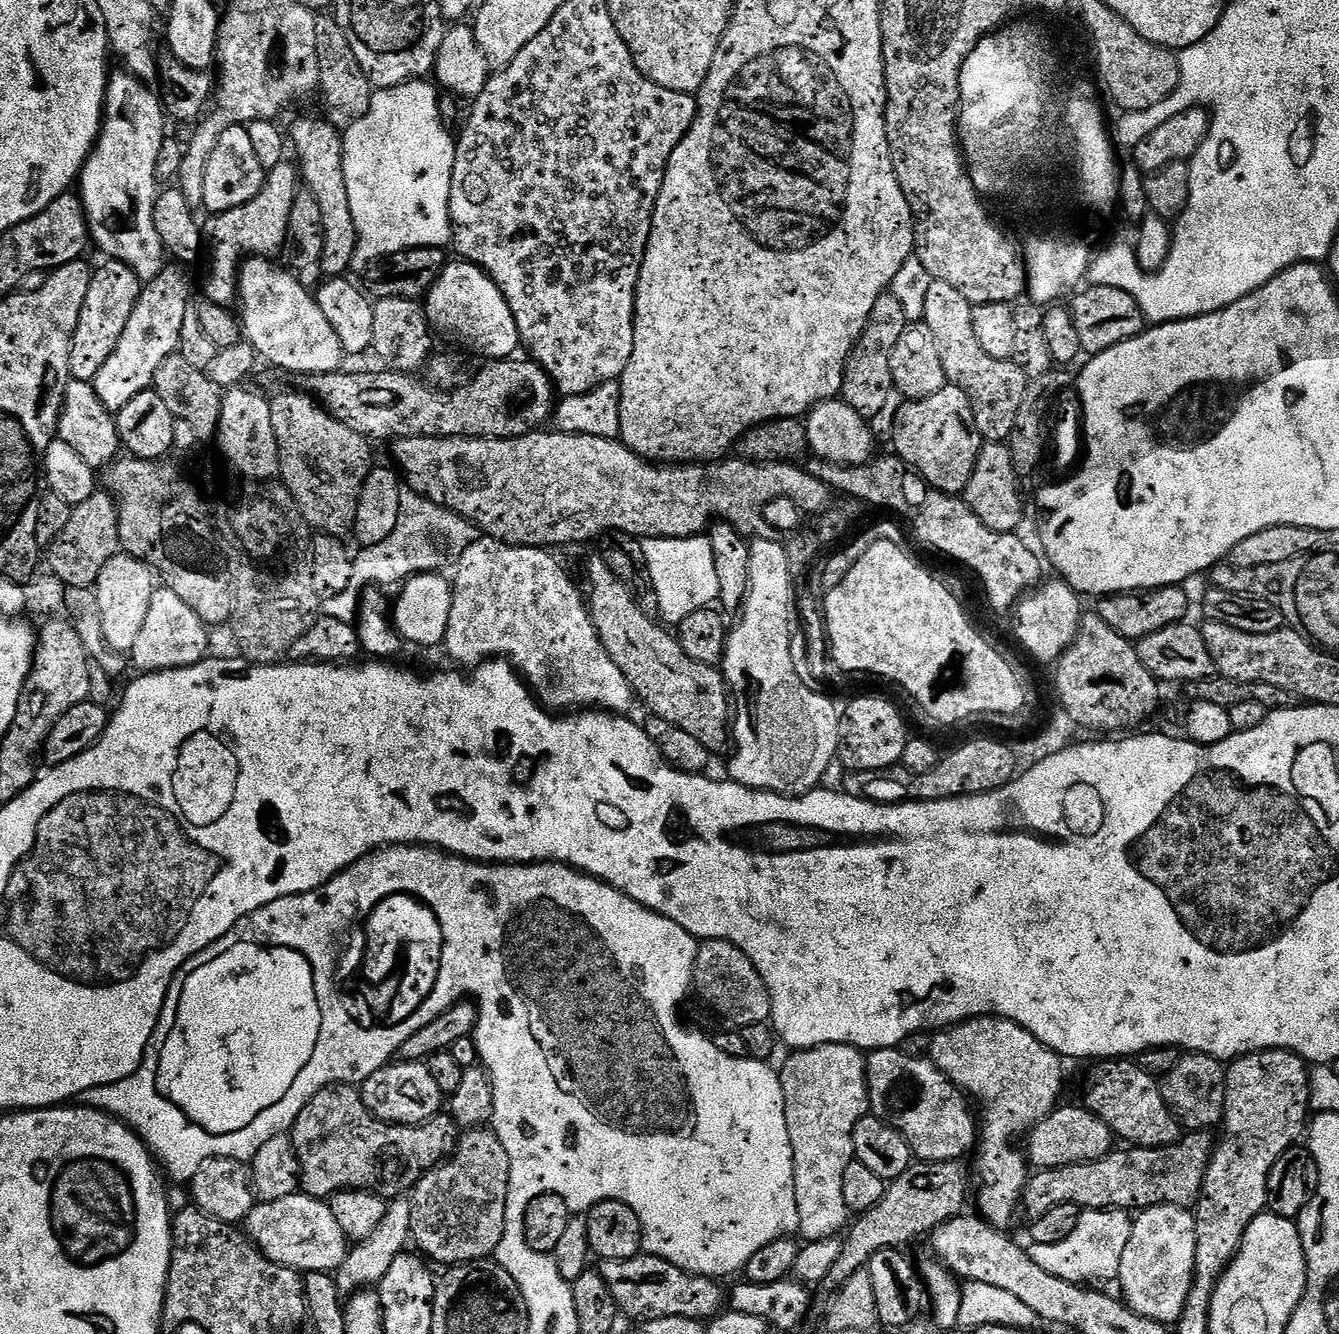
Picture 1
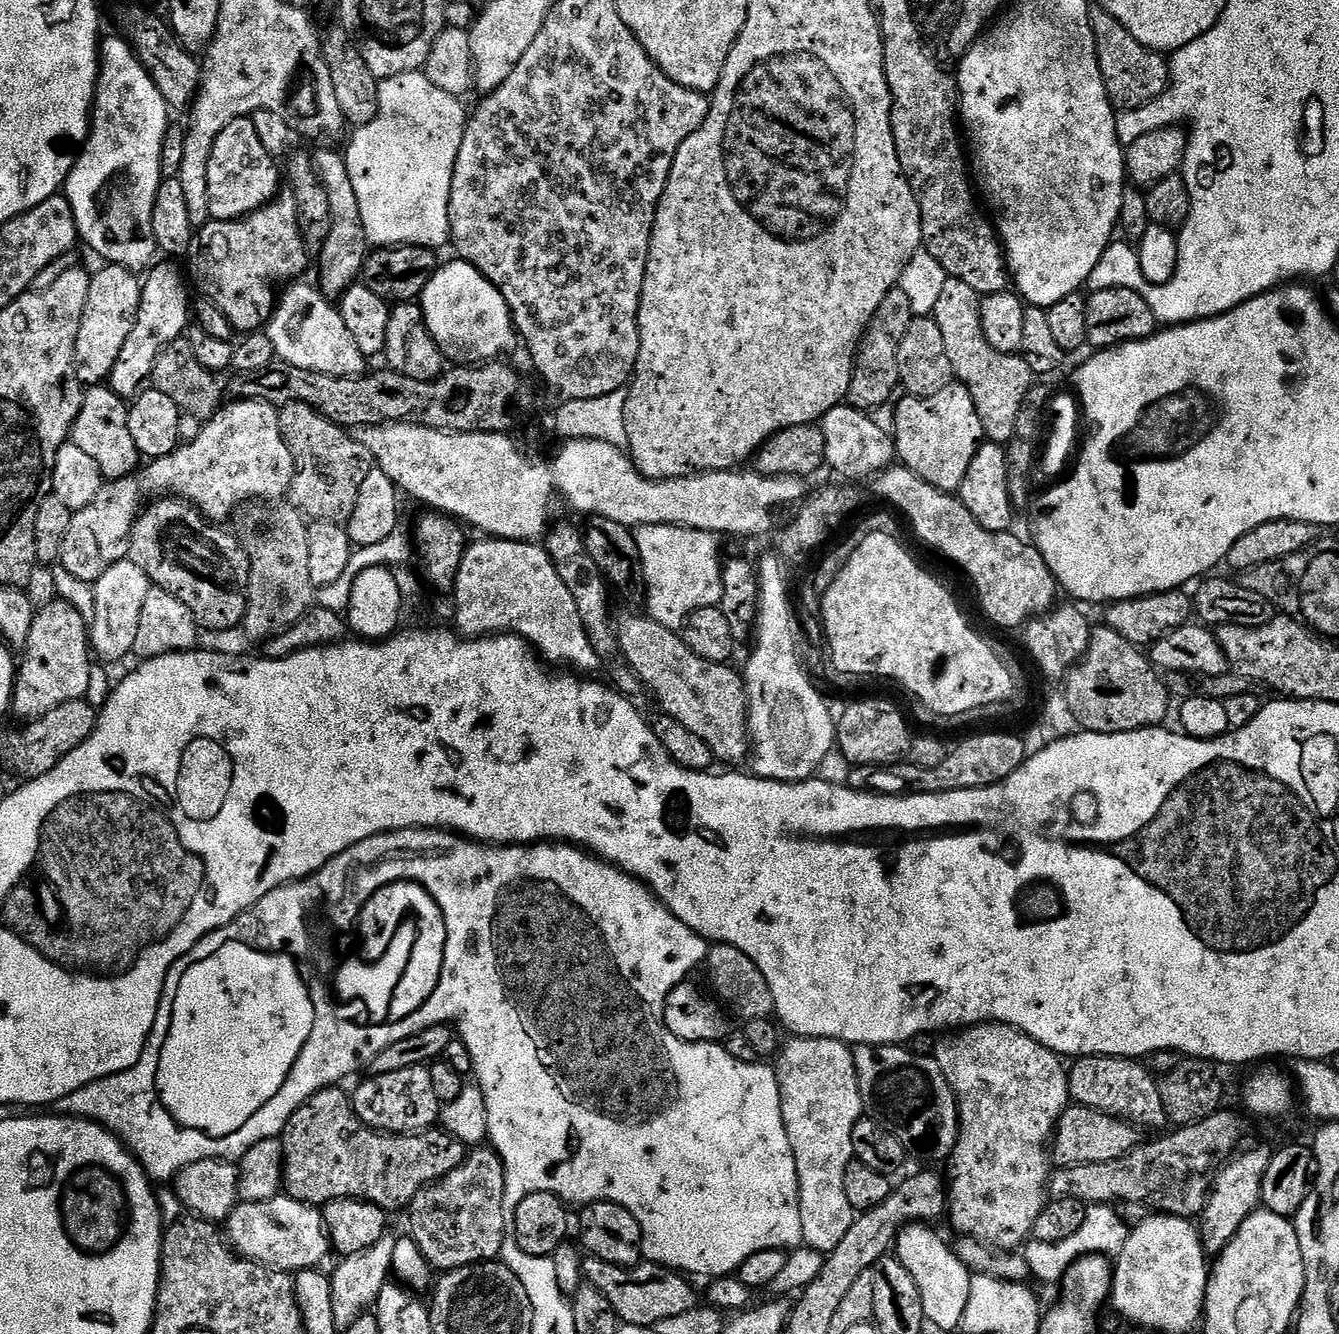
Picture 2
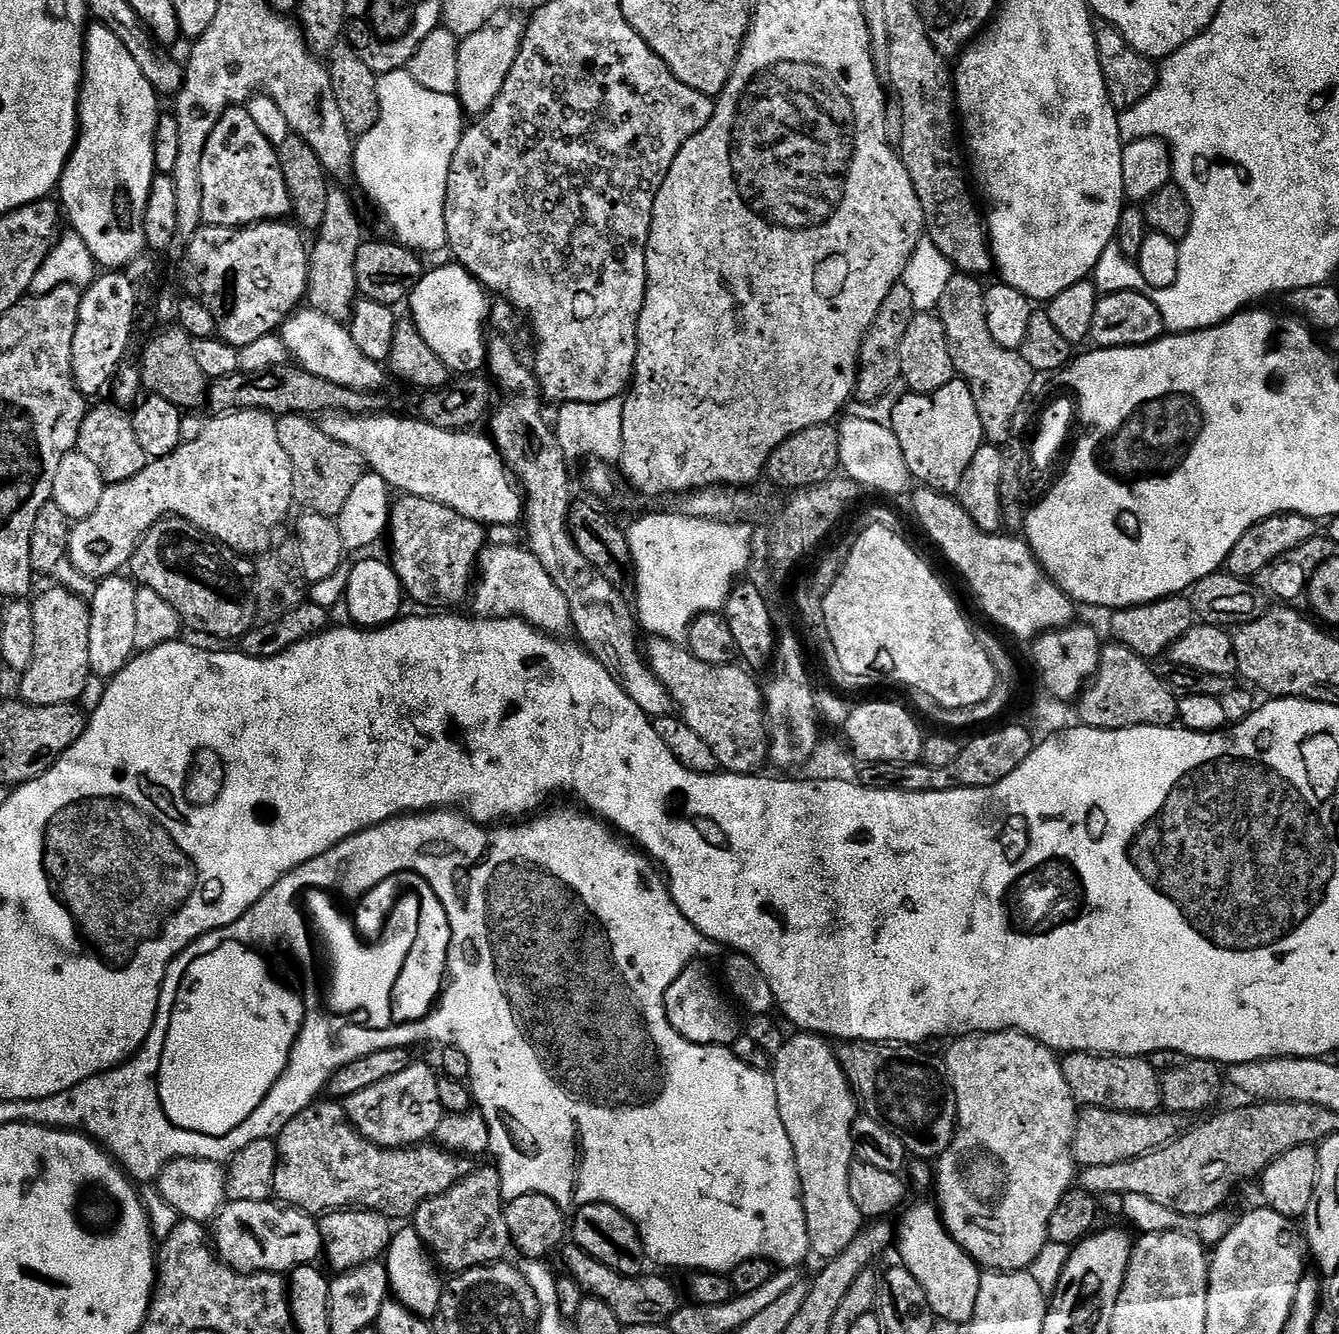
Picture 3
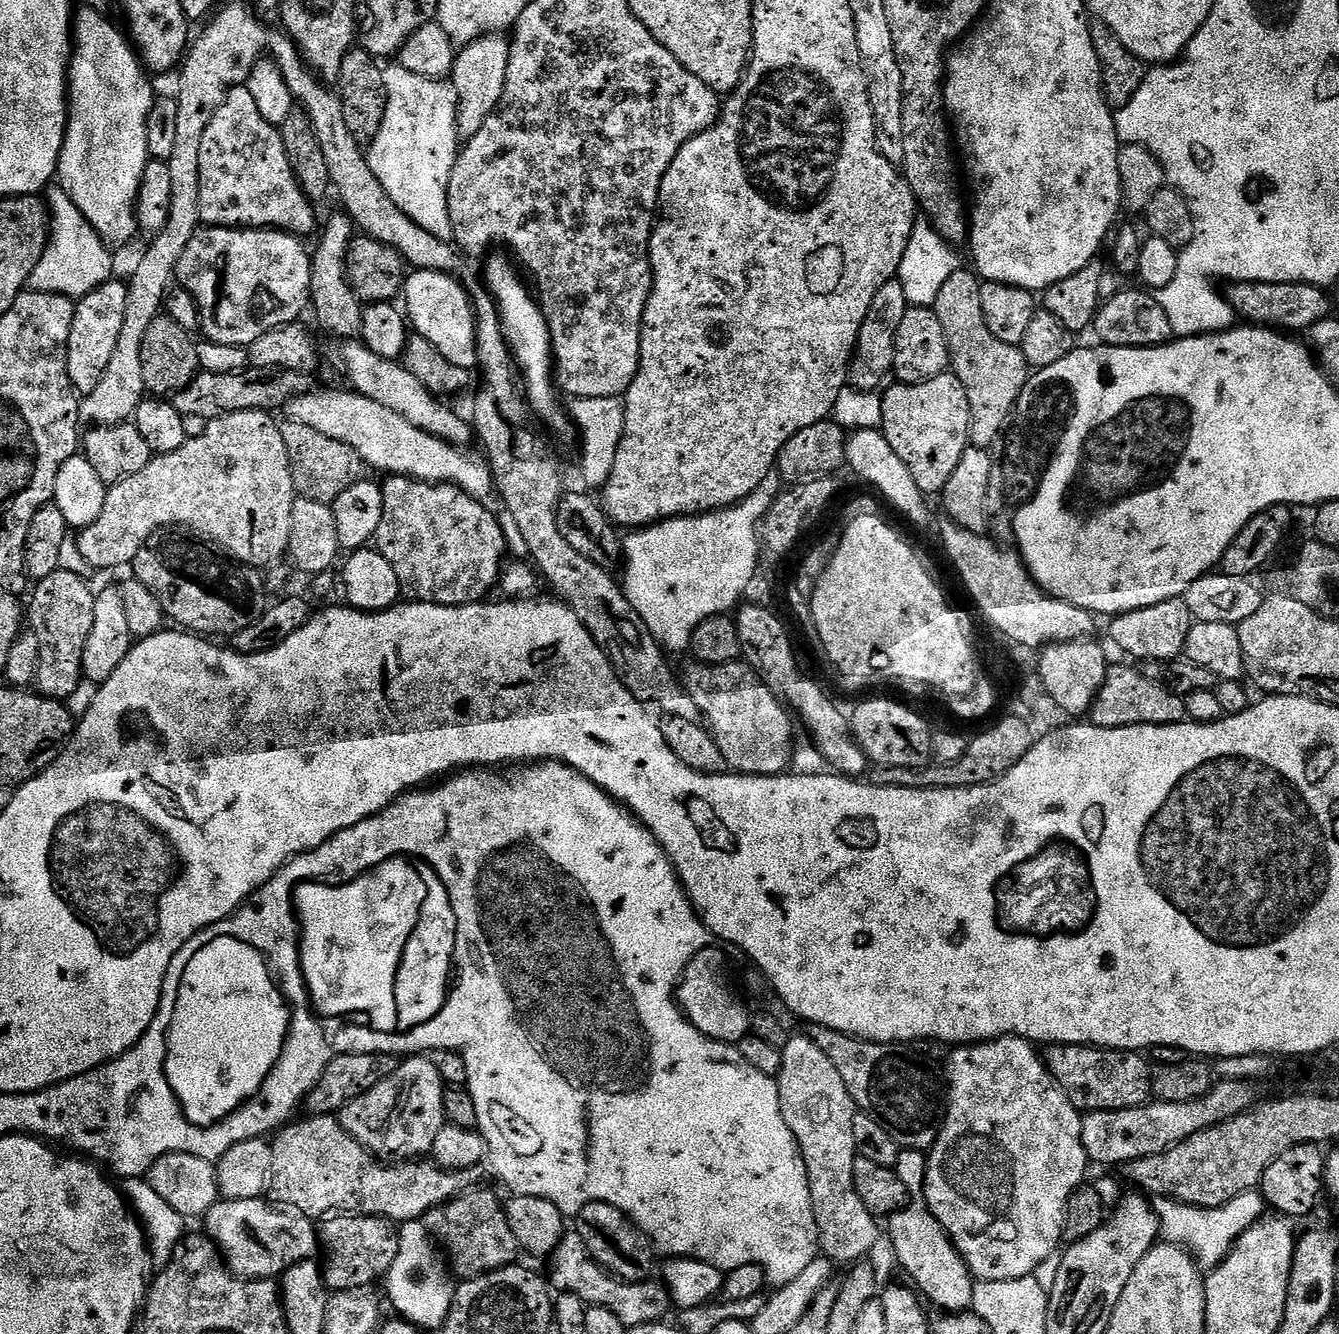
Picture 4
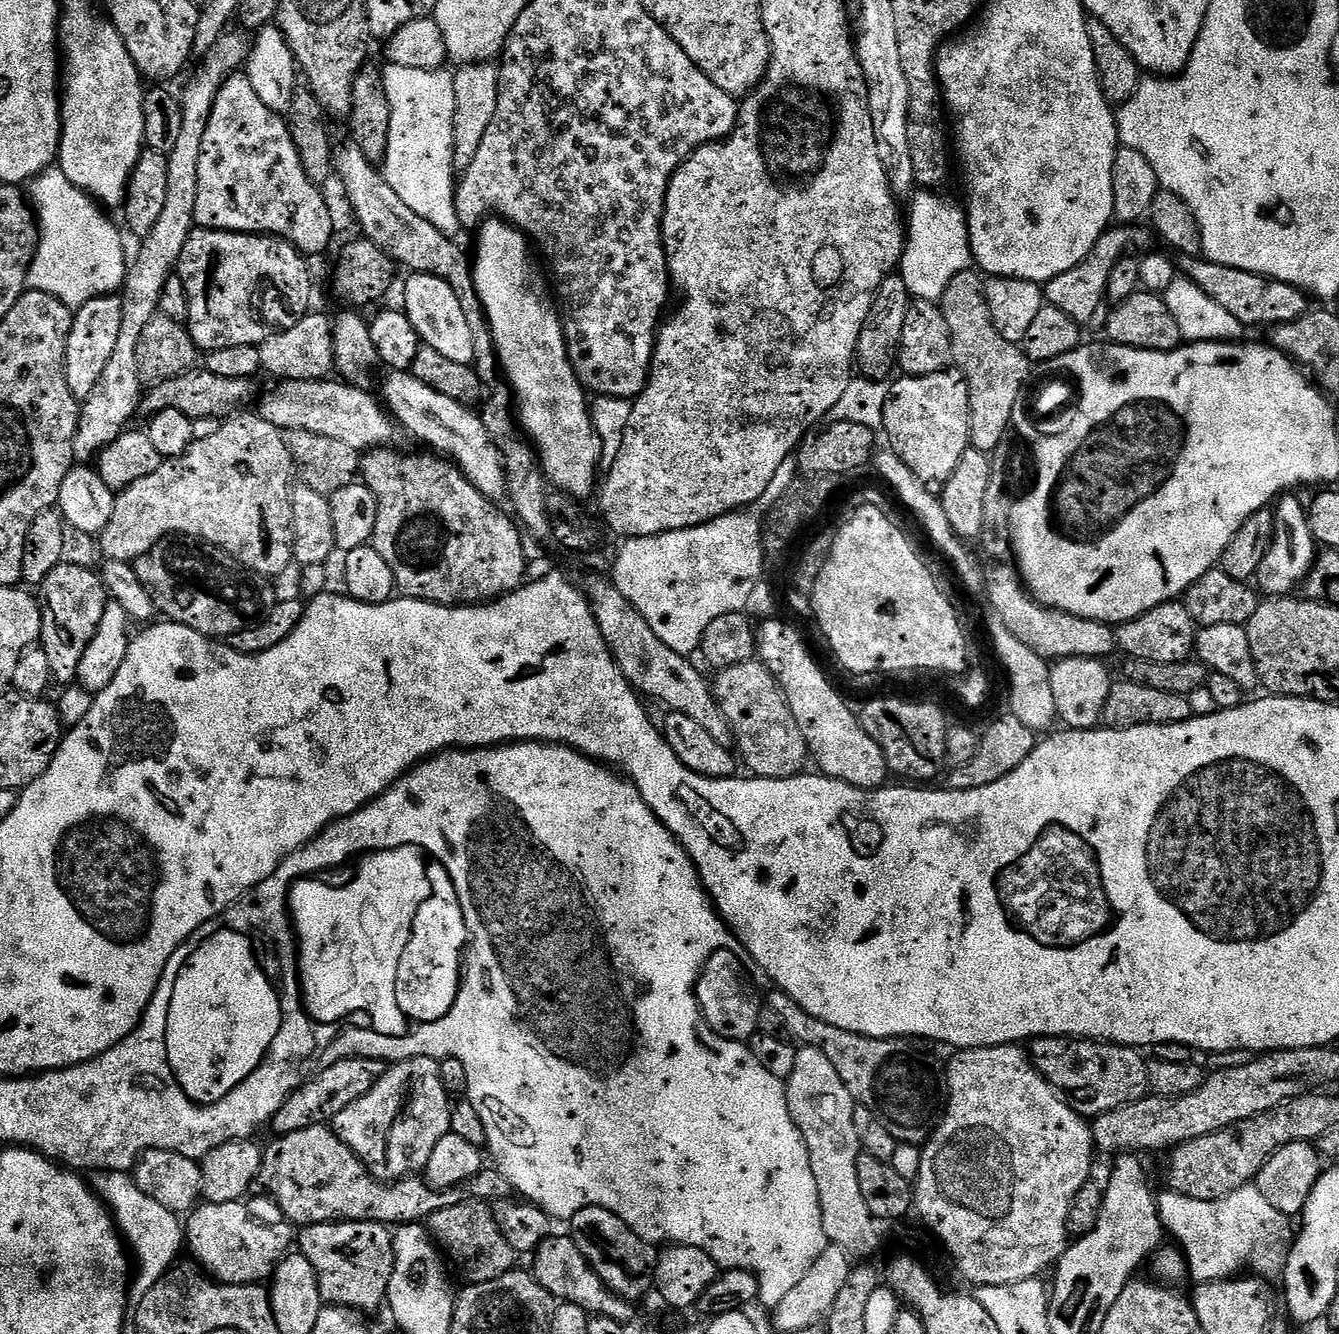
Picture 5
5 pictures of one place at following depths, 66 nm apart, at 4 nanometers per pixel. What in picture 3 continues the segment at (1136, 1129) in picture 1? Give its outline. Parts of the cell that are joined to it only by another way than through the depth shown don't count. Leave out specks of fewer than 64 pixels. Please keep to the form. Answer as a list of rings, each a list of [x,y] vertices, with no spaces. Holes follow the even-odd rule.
[[[1070,1052],[1060,1060],[1060,1069],[1077,1105],[1107,1108],[1109,1112],[1161,1111],[1160,1077],[1147,1059],[1138,1056],[1105,1056],[1091,1052]]]

